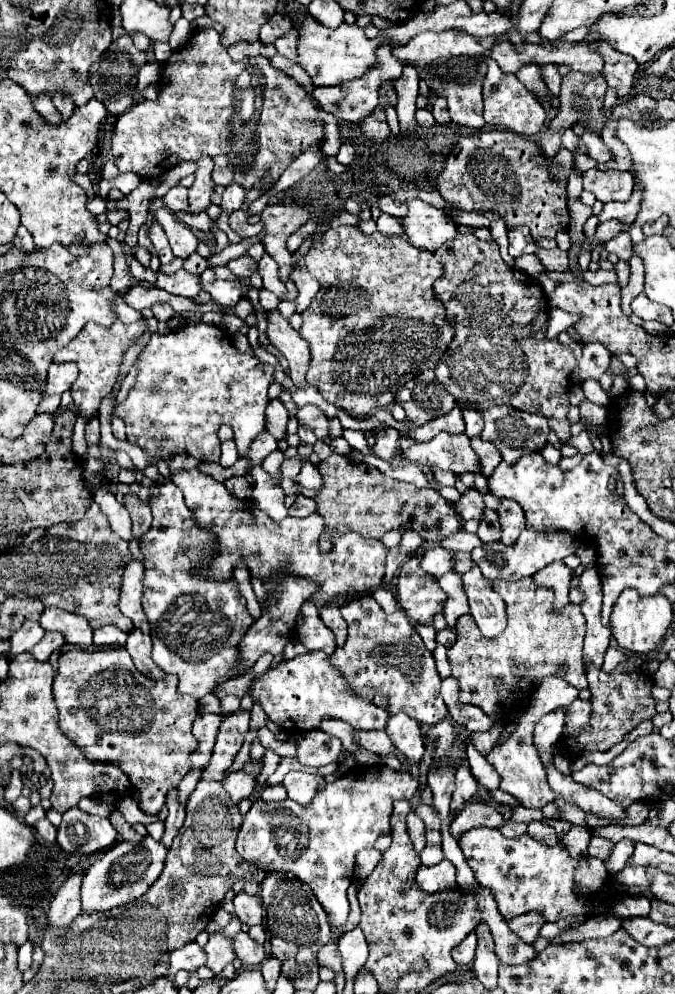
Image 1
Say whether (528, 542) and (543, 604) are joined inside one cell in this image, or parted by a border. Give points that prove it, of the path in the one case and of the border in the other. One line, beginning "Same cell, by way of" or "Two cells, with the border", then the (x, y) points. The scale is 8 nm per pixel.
Two cells, with the border (492, 582), (495, 579), (504, 579), (505, 581), (518, 581), (519, 579), (532, 577)

